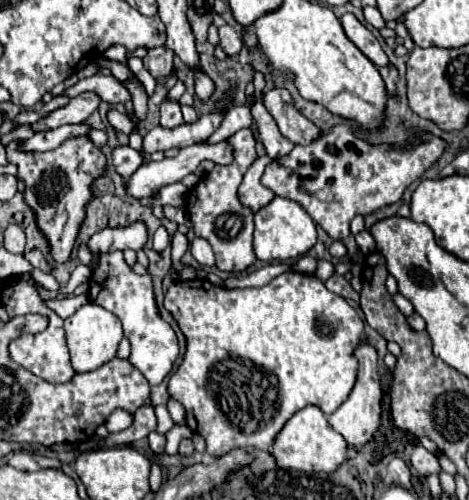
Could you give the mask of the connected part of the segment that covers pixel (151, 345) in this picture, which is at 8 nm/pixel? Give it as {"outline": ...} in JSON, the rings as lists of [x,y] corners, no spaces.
{"outline":[[[121,252],[101,254],[99,268],[93,272],[89,280],[89,300],[113,312],[121,320],[123,332],[131,342],[129,362],[149,380],[149,384],[159,384],[177,360],[179,344],[173,328],[159,316],[151,276],[133,274],[131,268],[125,264]]]}

